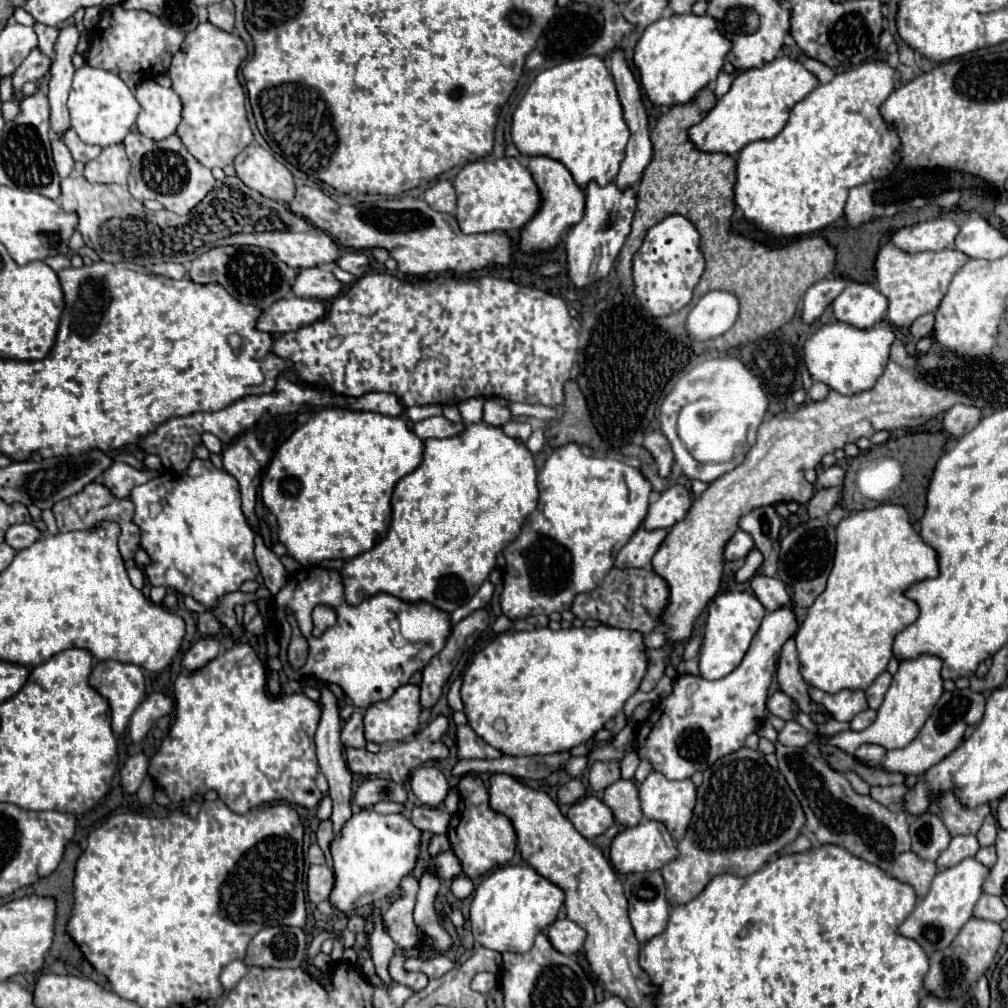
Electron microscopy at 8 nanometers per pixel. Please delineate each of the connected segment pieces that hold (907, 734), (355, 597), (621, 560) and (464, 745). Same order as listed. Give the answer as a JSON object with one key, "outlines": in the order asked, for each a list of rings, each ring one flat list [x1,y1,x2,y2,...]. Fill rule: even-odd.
{"outlines":[[[921,654,911,660,901,660,899,670,893,676,893,682,885,694,885,700,881,708,877,710,875,722,865,728,863,732,841,732,833,738,827,738,825,742,845,750,847,754,853,754,857,746,871,742,871,744,881,744,885,750,895,750,895,748,905,748,917,738,917,732,929,718,933,706,937,704,939,696,943,694,943,678,941,678,941,666,943,660,933,654]],[[469,398,459,404,459,410,465,430,451,438,425,440,423,462,397,482,391,498,393,518,385,540,343,566,345,598,351,606,357,606,377,592,387,592,407,602,427,600,435,608,453,612,475,596,493,570,497,552,517,538,525,516,537,508,537,468,525,442,507,436,499,426,485,424,483,398]],[[639,528,631,540,619,550,617,554,617,560,615,560,615,566,617,568,641,568,641,566,649,566,651,564,651,558,653,554,659,550,663,538,667,536,667,530,659,528,659,530,645,530,645,528]],[[469,726,457,728,457,746,459,746,459,758,499,758,501,752,493,746,487,746,485,740,481,740]]]}

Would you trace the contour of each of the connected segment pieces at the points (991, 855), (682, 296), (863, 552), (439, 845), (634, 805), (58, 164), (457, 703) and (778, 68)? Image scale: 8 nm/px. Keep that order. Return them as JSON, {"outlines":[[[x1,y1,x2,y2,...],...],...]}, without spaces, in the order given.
{"outlines":[[[987,846,987,848,981,848,981,850,975,854,975,858,977,858,979,862,983,862,987,868,991,868,991,866,995,864,995,860,997,860,997,852,995,852,995,846]],[[671,214,647,232,643,246,633,258,635,296,651,316,673,314,691,302,693,288,697,286,703,270,705,258,701,252,701,234,689,218]],[[881,504,871,510,851,512,837,524,837,550,833,570,827,580,825,592,807,610,805,620,795,634,797,654,801,664,801,676,809,686,821,688,823,692,835,694,843,688,865,690,869,684,887,668,893,656,893,638,905,630,919,616,915,600,907,598,907,590,927,578,939,576,937,552,923,542,919,532,913,528,907,508,897,504]],[[445,834,433,836,431,842,429,842,429,854,431,854,431,856,437,856,437,852,445,852,445,850,451,850,449,838,447,838]],[[617,780,613,782,605,794,603,802,611,808,615,820,623,826,635,826,643,820,641,802,639,802,639,790,633,780]],[[53,140,51,150,53,150,53,160,55,160,55,168,57,168,59,176,67,178,73,170,73,156,71,156,69,148,61,140]],[[460,675,449,687,447,700,453,711,463,711,464,705,460,696,463,675]],[[779,56,761,68,739,72,731,84,731,90,717,100,717,106,707,112,703,122,689,130,689,138,695,148,703,152,725,152,735,156,751,142,775,138,787,124,793,106,801,102,817,84,817,76,799,60,789,56]]]}

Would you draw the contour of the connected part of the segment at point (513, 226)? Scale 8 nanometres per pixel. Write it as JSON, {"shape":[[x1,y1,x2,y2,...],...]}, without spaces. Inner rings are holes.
{"shape":[[509,156,465,164,455,176,453,186,457,192,455,218,463,234,519,230,541,210,541,194,537,192,531,172]]}

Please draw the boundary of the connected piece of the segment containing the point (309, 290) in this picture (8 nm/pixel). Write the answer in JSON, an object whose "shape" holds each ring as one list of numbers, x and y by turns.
{"shape":[[307,268,299,270,297,280,293,282,293,294,301,298,331,300,345,290,345,284,339,282,329,268]]}

